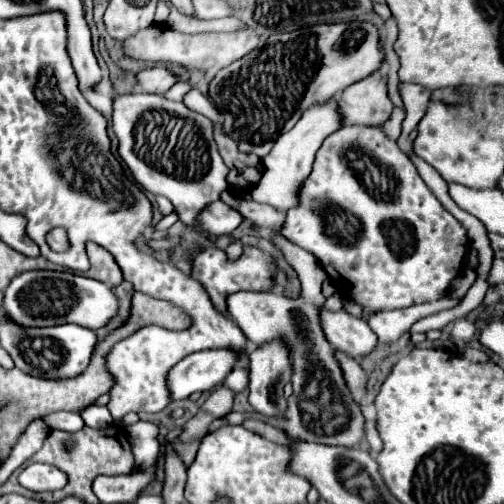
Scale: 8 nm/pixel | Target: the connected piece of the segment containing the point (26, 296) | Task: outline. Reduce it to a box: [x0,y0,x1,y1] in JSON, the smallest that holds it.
[4,272,118,330]

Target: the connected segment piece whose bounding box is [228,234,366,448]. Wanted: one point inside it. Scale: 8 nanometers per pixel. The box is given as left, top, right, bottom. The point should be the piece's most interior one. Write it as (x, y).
(322, 410)

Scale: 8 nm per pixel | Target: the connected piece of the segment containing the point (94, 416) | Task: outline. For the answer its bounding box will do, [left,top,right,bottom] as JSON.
[80,404,112,428]

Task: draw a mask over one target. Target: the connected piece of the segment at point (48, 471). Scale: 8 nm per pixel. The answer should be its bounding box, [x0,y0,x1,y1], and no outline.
[18,464,68,492]

